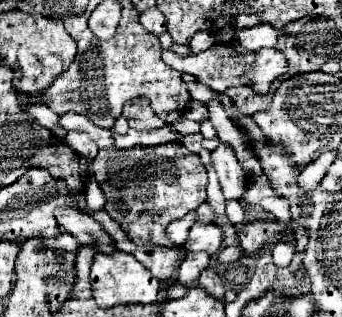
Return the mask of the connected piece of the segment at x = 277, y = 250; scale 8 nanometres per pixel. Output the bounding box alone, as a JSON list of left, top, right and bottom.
[272,241,294,267]

